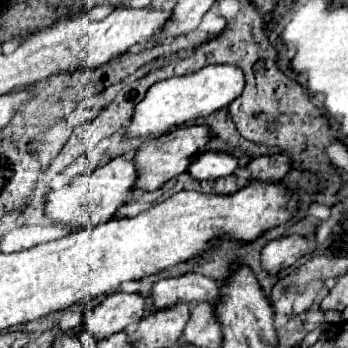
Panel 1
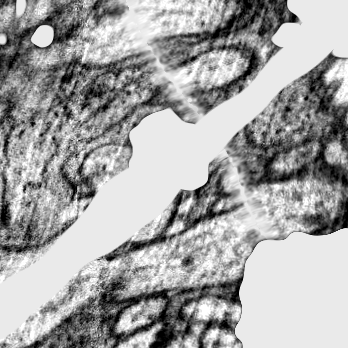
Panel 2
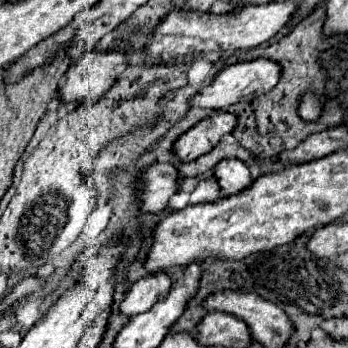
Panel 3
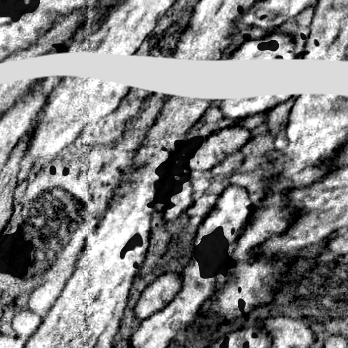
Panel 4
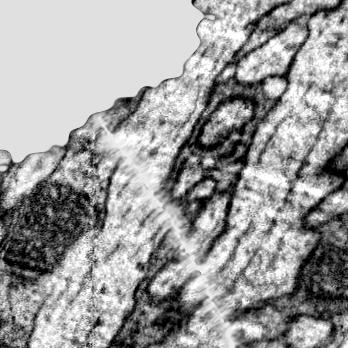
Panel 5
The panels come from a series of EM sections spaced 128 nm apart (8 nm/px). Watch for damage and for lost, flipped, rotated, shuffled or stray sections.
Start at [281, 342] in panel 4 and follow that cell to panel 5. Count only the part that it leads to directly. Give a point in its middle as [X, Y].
[308, 333]

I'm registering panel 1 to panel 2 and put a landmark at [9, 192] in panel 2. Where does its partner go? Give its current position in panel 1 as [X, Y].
[15, 198]

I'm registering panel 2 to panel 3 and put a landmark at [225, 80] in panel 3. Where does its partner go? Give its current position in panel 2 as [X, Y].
[215, 64]

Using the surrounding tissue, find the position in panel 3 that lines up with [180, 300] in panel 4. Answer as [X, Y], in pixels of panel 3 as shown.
[180, 285]

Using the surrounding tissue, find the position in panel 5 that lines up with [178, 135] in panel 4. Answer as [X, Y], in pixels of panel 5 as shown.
[174, 113]

